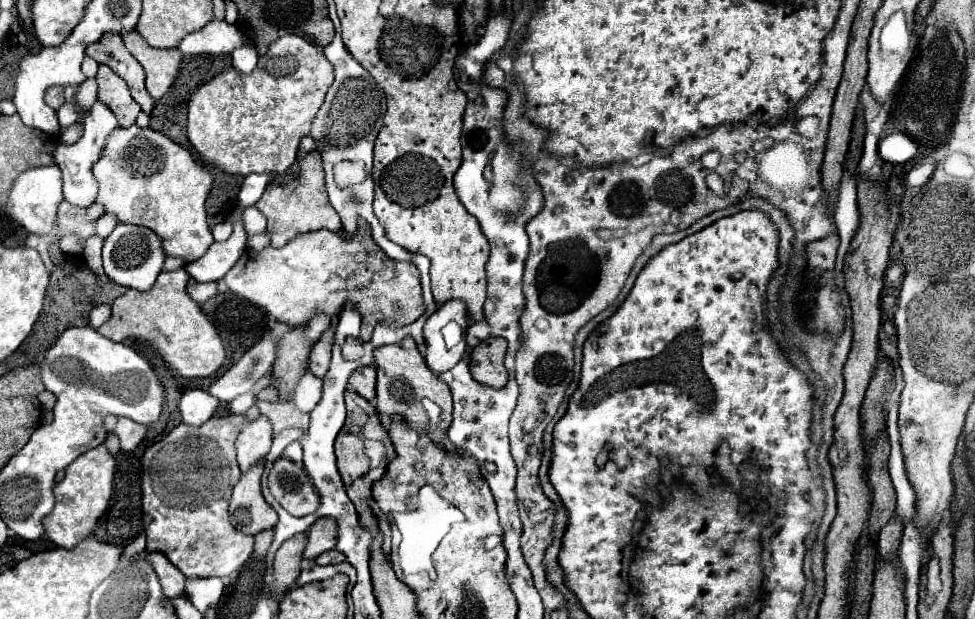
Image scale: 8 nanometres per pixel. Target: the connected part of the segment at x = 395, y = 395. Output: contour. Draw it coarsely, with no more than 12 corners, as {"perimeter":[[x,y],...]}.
{"perimeter":[[412,338],[374,350],[376,410],[424,430],[422,398],[442,406],[452,396],[424,364]]}

